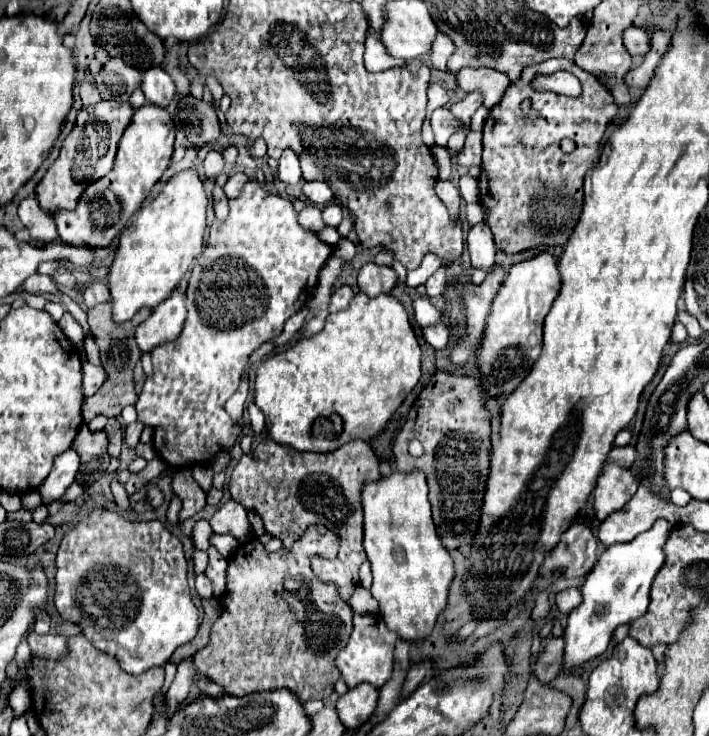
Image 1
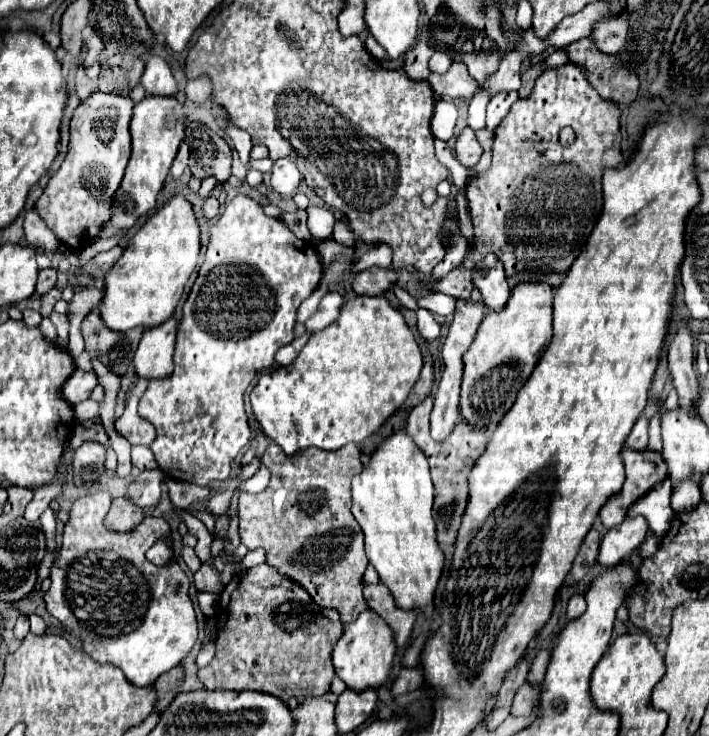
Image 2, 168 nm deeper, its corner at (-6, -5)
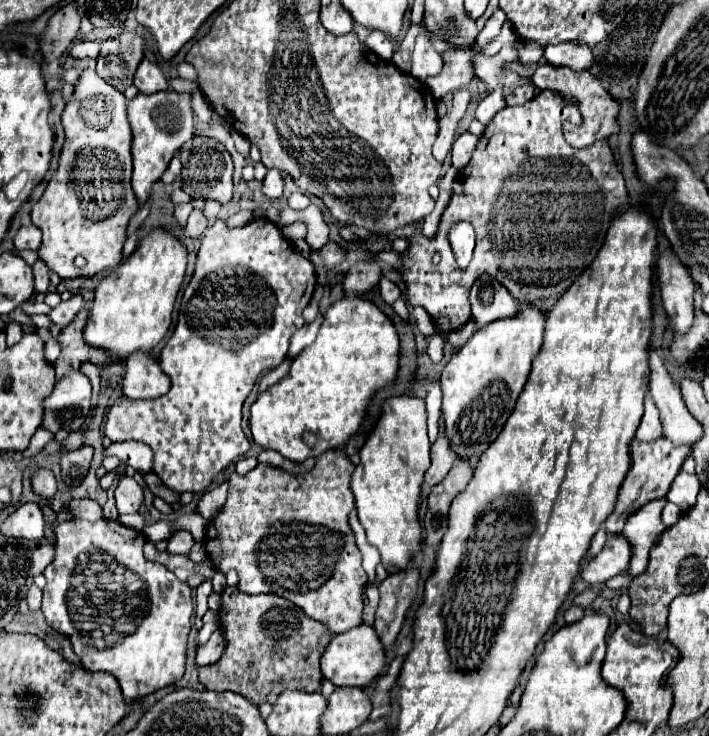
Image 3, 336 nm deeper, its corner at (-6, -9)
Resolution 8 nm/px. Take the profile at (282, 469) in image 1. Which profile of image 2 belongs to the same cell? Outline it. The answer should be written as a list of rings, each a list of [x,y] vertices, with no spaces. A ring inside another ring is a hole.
[[[354,443],[344,445],[338,451],[318,451],[316,447],[310,447],[310,451],[300,451],[298,455],[286,455],[282,447],[270,445],[262,455],[264,465],[270,471],[270,485],[256,495],[242,493],[238,503],[242,543],[248,549],[262,547],[270,565],[274,565],[282,575],[306,587],[306,591],[320,607],[338,609],[344,623],[352,623],[358,613],[368,609],[362,595],[362,575],[368,567],[368,559],[364,555],[364,535],[350,511],[350,481],[364,469],[360,455],[360,447]]]

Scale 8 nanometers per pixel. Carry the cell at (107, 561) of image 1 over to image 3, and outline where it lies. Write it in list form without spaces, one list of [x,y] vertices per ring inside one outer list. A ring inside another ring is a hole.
[[[70,519],[56,527],[56,559],[44,571],[48,581],[42,599],[46,623],[70,639],[72,649],[86,671],[106,671],[114,675],[124,699],[130,701],[182,679],[192,615],[190,587],[164,565],[146,561],[142,555],[144,543],[144,533],[128,529],[118,521],[100,519],[88,523],[82,519]]]

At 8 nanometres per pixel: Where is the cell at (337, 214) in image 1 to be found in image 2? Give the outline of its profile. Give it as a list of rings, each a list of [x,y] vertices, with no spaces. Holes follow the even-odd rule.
[[[308,207],[308,229],[314,237],[318,239],[328,239],[332,237],[332,229],[336,223],[336,217],[330,209],[322,209],[322,207]]]

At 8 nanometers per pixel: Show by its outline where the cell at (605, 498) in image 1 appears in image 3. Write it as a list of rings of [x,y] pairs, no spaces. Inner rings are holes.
[[[660,435],[660,439],[654,439],[650,443],[642,443],[642,441],[634,439],[634,443],[632,443],[632,467],[630,467],[630,471],[622,483],[622,489],[618,493],[618,501],[616,501],[612,515],[604,523],[606,531],[612,535],[618,535],[630,513],[634,513],[636,509],[640,509],[648,501],[666,497],[674,477],[678,475],[678,471],[680,471],[680,467],[688,455],[690,455],[690,447],[686,447],[686,445],[674,447],[664,435]]]

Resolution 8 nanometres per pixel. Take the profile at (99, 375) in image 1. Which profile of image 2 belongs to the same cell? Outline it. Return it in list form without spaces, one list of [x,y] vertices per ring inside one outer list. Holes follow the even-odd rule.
[[[76,369],[74,375],[64,385],[64,395],[66,395],[68,401],[72,401],[76,405],[76,403],[88,399],[96,385],[98,385],[98,379],[96,379],[94,371],[80,371],[80,369]]]

